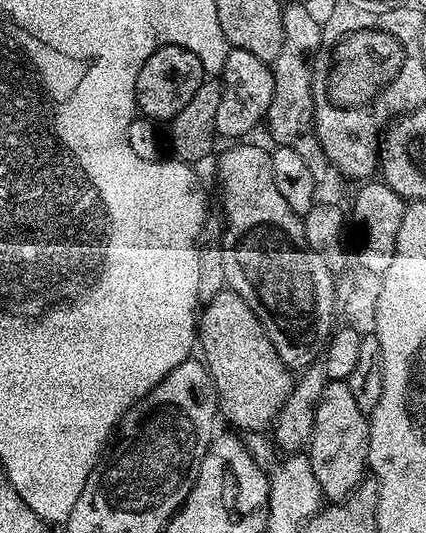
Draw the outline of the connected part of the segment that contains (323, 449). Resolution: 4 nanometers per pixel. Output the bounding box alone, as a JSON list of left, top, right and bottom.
[307,380,369,503]

